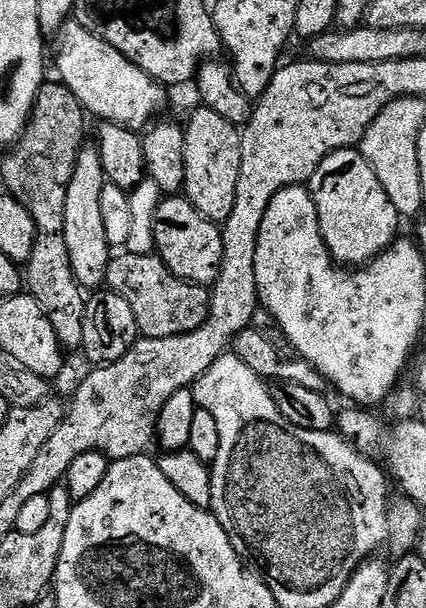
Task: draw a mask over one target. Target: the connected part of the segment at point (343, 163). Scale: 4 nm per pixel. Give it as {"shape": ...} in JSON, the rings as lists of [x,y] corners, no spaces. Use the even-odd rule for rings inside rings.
{"shape":[[[347,148],[329,154],[316,168],[311,176],[308,189],[316,204],[316,212],[320,220],[320,230],[326,241],[326,247],[334,261],[346,268],[361,268],[367,262],[383,254],[399,237],[398,222],[400,216],[396,208],[392,208],[392,200],[388,200],[388,192],[384,192],[384,184],[376,180],[376,172],[372,172],[372,164],[362,155],[361,149]]]}

